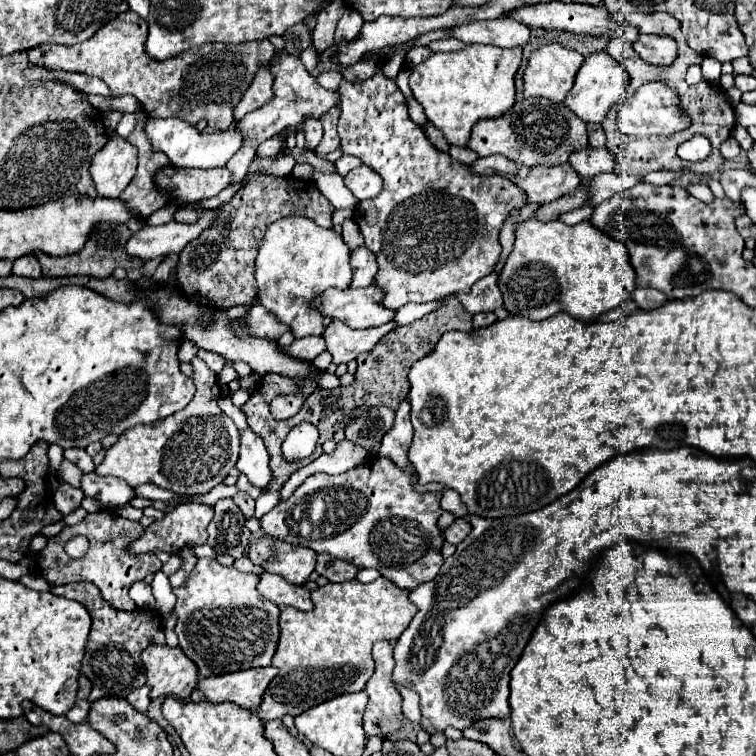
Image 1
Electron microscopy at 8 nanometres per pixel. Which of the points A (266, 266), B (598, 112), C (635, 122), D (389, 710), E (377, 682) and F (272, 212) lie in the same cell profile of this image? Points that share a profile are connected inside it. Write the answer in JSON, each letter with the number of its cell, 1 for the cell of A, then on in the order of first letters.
{"A":1,"B":2,"C":3,"D":4,"E":4,"F":5}

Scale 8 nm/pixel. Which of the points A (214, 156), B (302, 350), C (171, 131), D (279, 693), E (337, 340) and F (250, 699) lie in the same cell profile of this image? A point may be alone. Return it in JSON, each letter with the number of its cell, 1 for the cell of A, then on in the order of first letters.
{"A":1,"B":2,"C":1,"D":3,"E":4,"F":5}

